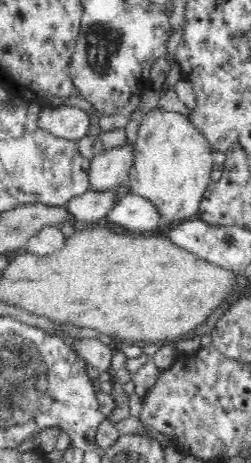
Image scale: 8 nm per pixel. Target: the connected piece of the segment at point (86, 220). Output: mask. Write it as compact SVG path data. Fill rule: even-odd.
M117 190L87 191L73 197L65 204L66 213L78 226L101 223L110 212L117 198Z

